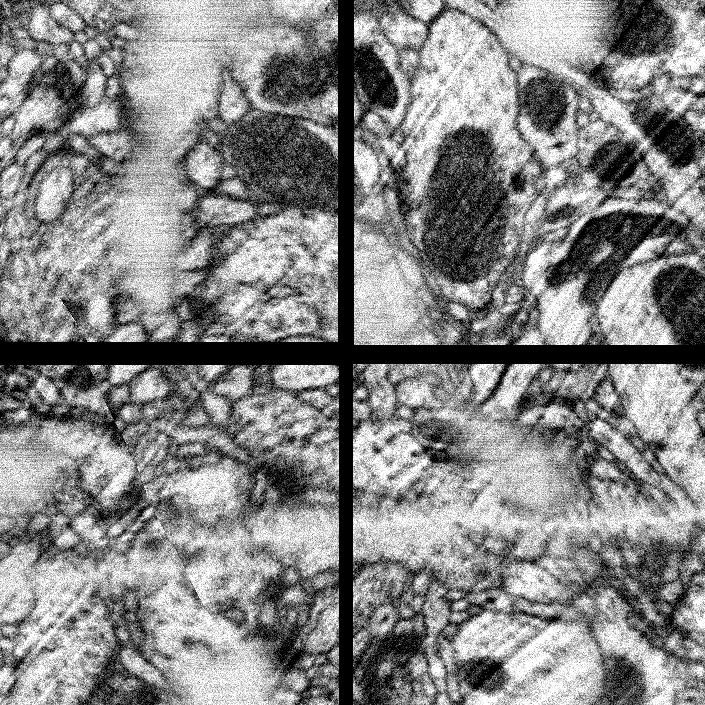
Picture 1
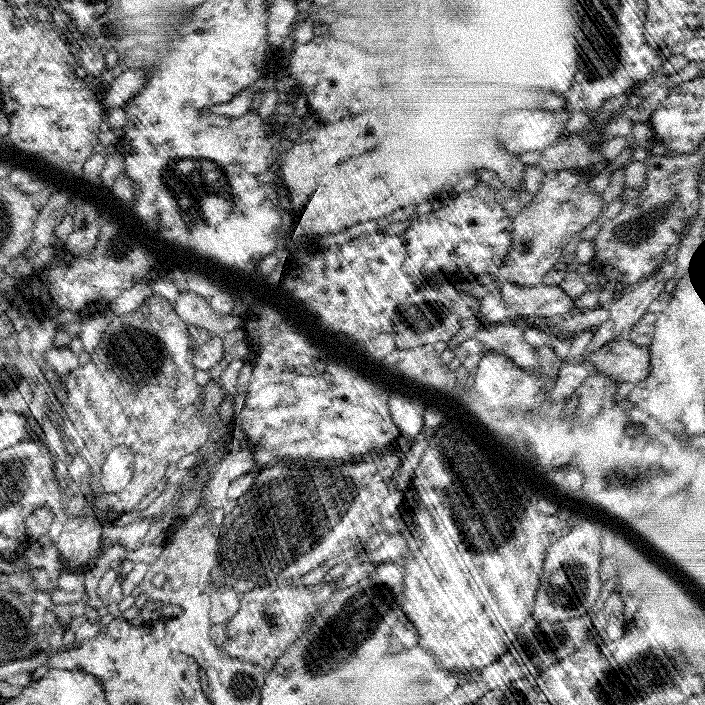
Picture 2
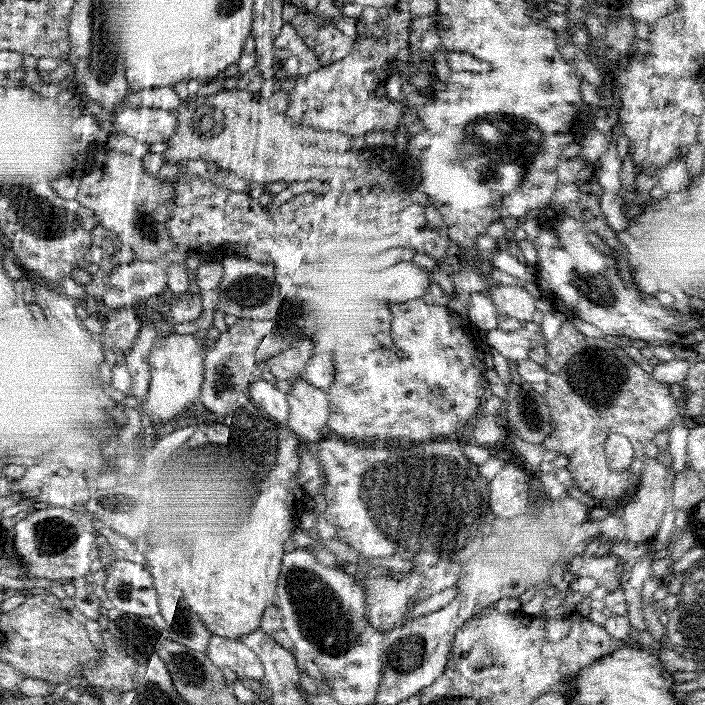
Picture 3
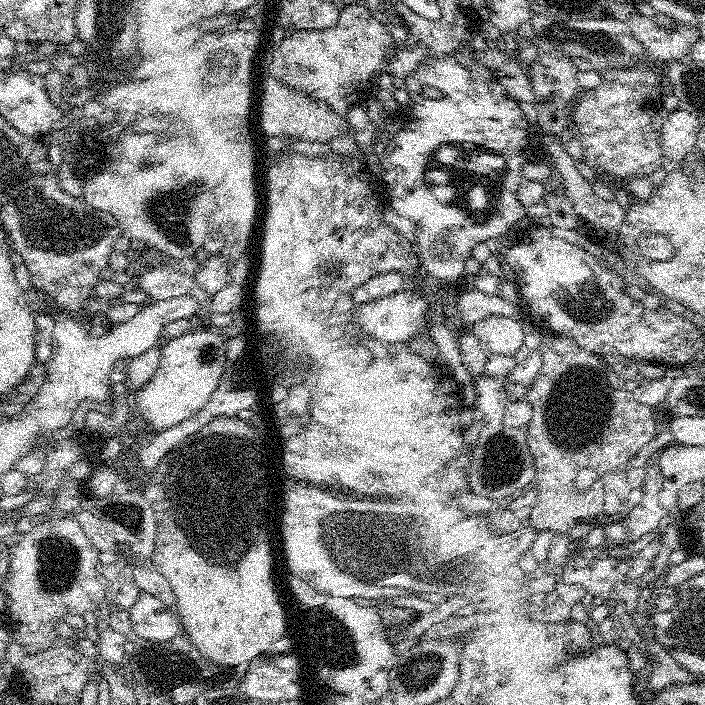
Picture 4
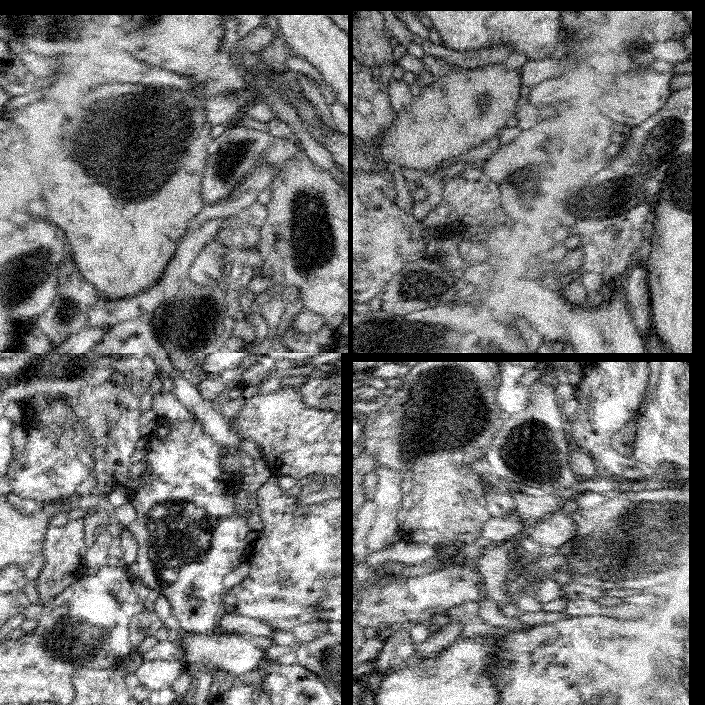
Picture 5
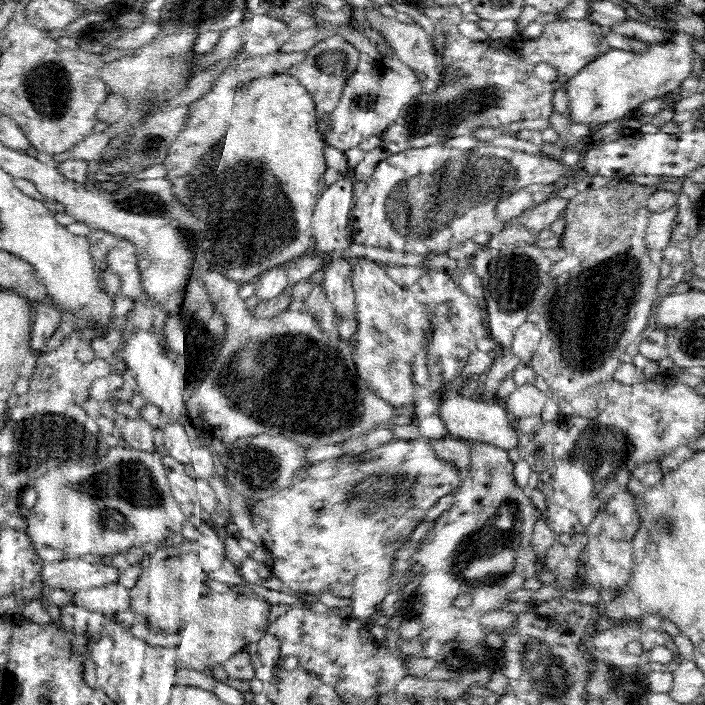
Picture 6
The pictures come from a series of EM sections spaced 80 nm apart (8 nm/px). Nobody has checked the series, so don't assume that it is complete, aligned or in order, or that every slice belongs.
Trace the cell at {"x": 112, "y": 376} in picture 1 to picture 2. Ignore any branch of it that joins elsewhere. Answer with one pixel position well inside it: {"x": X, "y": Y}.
{"x": 194, "y": 310}

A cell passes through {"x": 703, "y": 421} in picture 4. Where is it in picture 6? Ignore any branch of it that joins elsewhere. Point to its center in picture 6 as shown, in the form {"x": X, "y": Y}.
{"x": 691, "y": 304}

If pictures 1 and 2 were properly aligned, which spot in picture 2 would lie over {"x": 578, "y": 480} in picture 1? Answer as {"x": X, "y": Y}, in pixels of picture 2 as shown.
{"x": 592, "y": 258}

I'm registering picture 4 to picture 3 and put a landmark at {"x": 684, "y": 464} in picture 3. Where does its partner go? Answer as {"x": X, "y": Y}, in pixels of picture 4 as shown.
{"x": 647, "y": 487}

